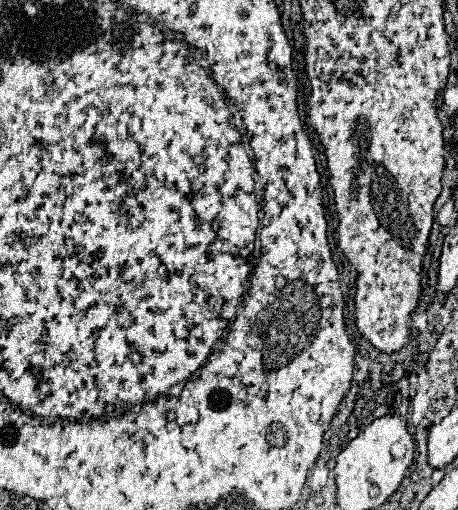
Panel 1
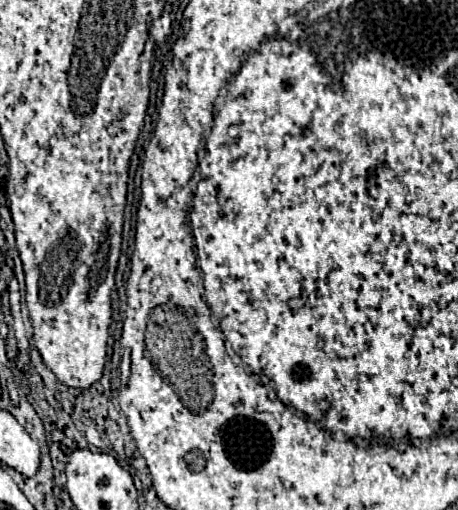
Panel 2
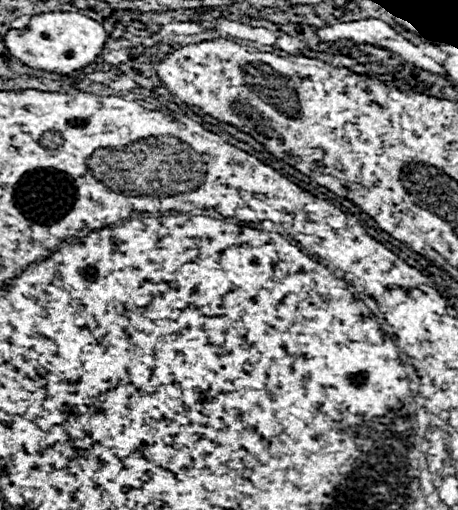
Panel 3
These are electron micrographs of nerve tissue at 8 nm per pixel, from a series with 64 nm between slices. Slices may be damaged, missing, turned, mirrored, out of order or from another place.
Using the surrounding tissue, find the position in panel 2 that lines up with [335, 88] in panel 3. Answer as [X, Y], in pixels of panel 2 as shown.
[31, 225]

